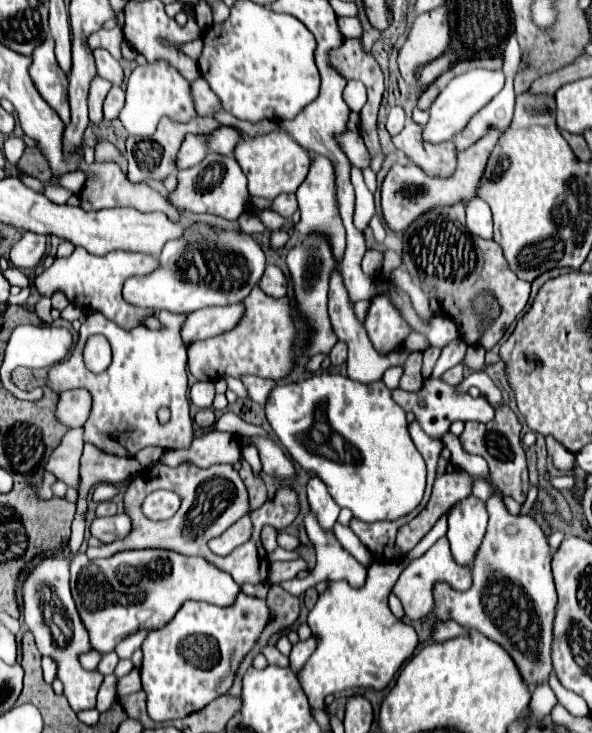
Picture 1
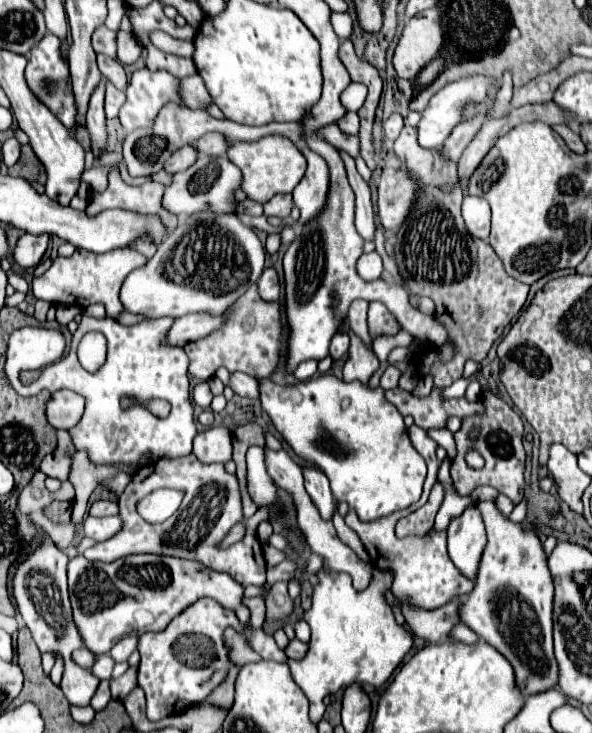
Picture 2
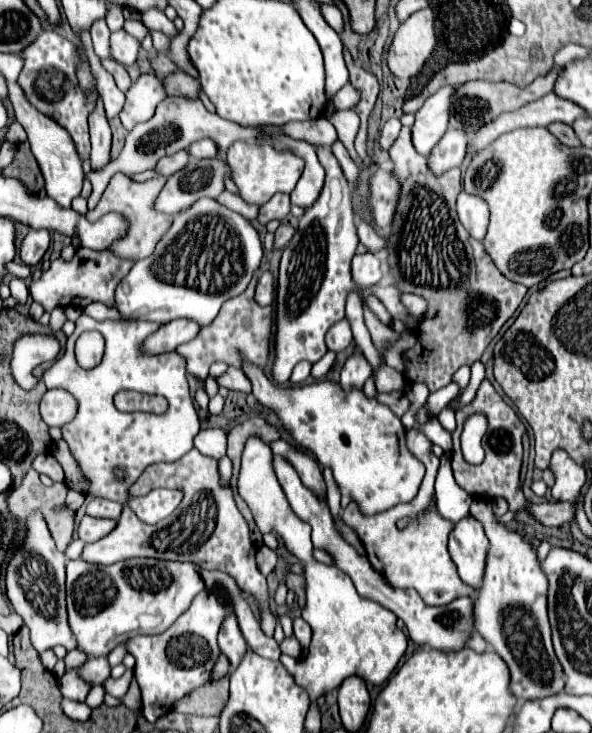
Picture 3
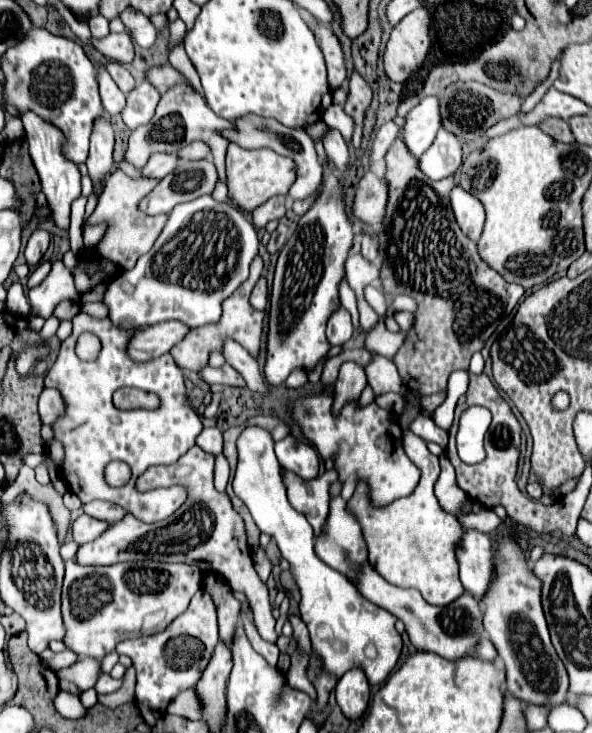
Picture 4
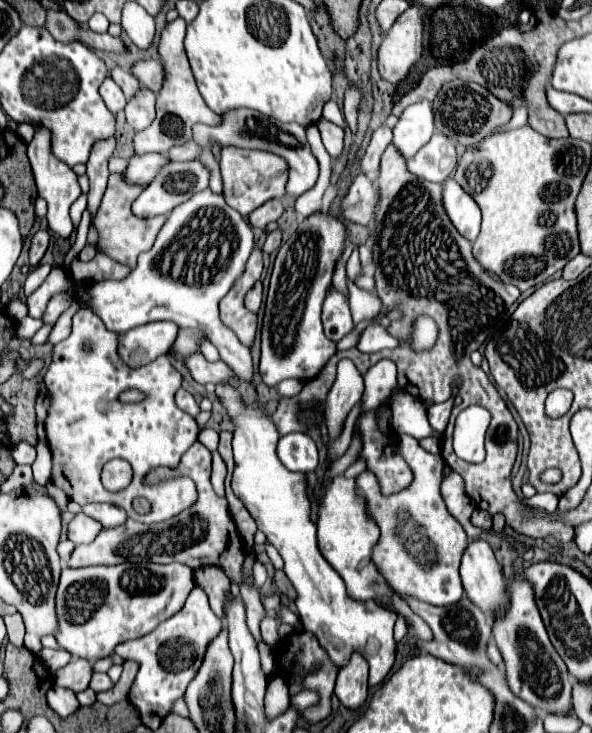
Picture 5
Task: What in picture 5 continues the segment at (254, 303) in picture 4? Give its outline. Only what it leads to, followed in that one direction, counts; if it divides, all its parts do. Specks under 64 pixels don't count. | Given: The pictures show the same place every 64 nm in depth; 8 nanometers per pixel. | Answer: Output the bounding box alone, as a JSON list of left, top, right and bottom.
[244,282,262,312]

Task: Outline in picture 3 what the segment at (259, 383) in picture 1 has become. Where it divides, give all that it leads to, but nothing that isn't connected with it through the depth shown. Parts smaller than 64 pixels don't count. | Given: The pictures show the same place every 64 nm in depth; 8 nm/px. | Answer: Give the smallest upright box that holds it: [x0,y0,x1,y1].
[216,366,252,394]

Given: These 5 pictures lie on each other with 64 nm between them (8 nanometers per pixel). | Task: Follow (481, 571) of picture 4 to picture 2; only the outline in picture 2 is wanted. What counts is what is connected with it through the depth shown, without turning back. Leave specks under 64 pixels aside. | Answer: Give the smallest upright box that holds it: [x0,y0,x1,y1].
[448,504,484,580]

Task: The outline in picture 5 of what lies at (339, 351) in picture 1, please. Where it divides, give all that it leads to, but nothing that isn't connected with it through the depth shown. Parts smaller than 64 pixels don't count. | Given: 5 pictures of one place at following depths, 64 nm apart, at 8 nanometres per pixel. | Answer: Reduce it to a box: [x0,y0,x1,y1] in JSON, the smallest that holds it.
[322,286,354,342]

